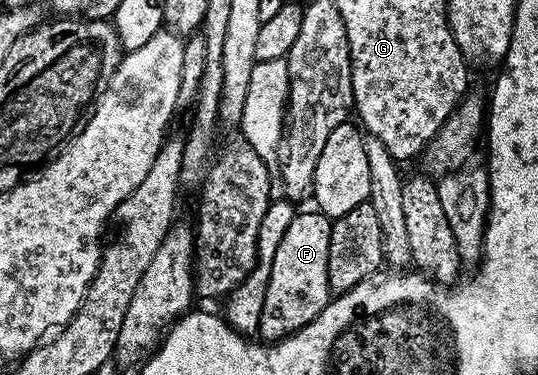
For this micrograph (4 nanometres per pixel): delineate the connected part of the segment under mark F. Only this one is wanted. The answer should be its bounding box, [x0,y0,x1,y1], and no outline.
[257,210,333,342]

